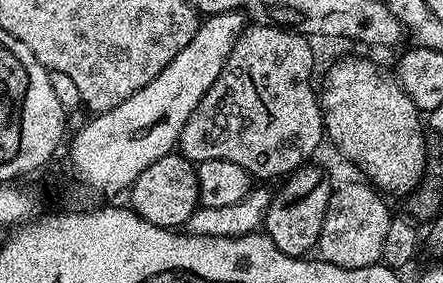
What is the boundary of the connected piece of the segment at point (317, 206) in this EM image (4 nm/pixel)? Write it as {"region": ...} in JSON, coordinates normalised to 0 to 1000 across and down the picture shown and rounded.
{"region":[[[682,583],[659,608],[641,636],[643,647],[628,675],[614,678],[607,707],[607,735],[598,746],[594,777],[596,827],[612,837],[612,852],[621,852],[621,866],[630,866],[630,880],[639,880],[639,894],[688,908],[713,876],[720,852],[720,823],[729,809],[729,767],[738,753],[738,724],[743,696],[752,686],[754,650],[743,650],[743,633],[734,622],[734,604],[725,590],[707,590],[709,583]]]}

